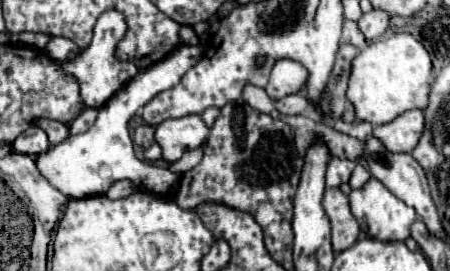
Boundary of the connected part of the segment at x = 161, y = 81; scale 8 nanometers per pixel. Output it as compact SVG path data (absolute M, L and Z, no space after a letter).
M181 45L181 49L173 49L165 61L159 61L157 65L151 65L149 69L143 69L117 93L117 97L111 97L97 115L97 121L93 127L85 133L67 137L63 143L55 145L53 149L37 155L37 167L41 175L57 187L63 195L73 197L73 199L83 199L83 197L95 197L95 195L105 195L109 187L115 181L129 179L135 185L139 185L141 191L151 191L165 195L169 193L179 175L165 167L155 167L151 163L145 163L135 157L133 153L133 141L129 137L129 121L135 117L135 113L145 107L157 93L171 89L181 81L181 77L203 57L203 47L201 45Z

